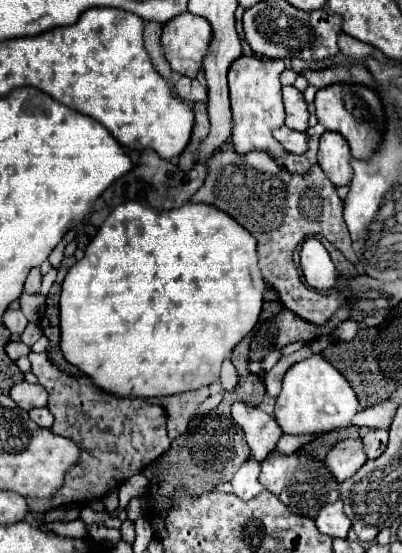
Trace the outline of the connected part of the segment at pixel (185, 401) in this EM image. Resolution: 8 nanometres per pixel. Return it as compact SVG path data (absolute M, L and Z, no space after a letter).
M201 387L197 391L187 391L187 393L181 393L181 395L169 395L169 397L159 397L159 399L149 399L149 401L165 407L167 421L169 421L169 437L175 439L187 429L197 407L207 397L209 397L209 389Z

